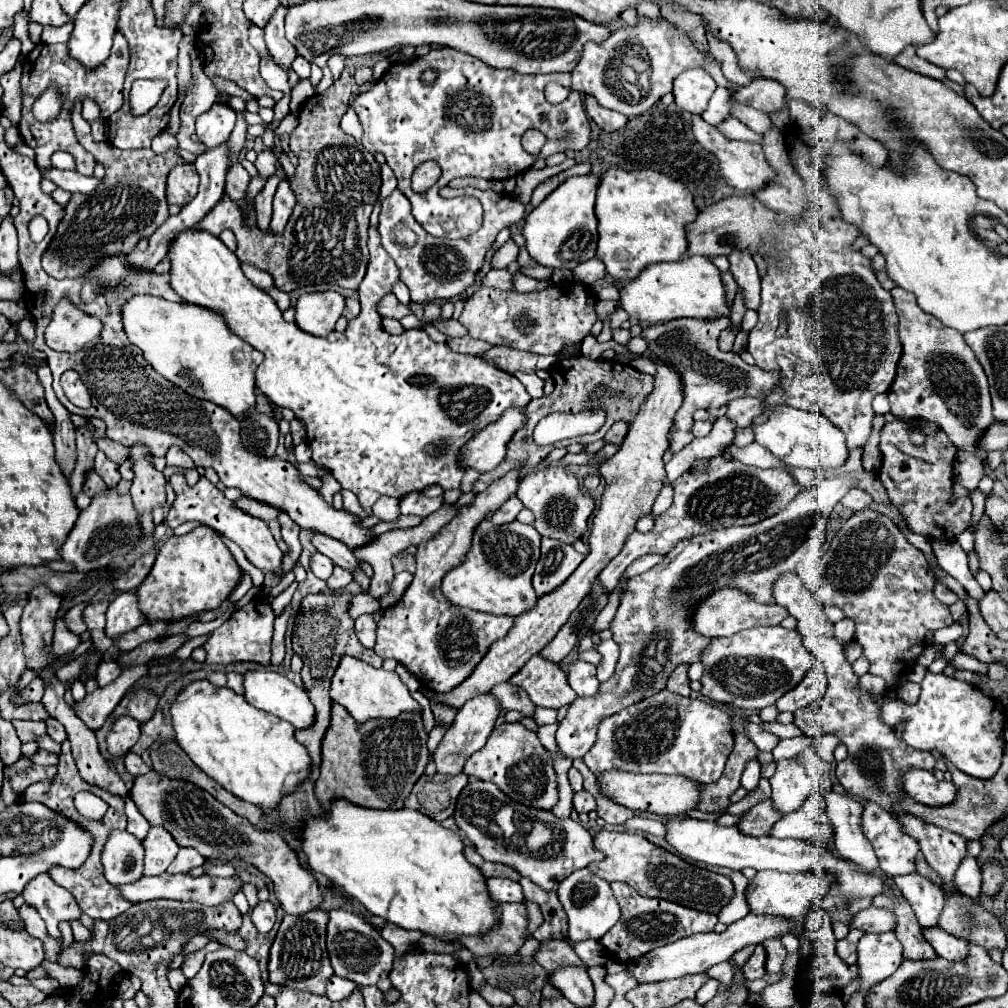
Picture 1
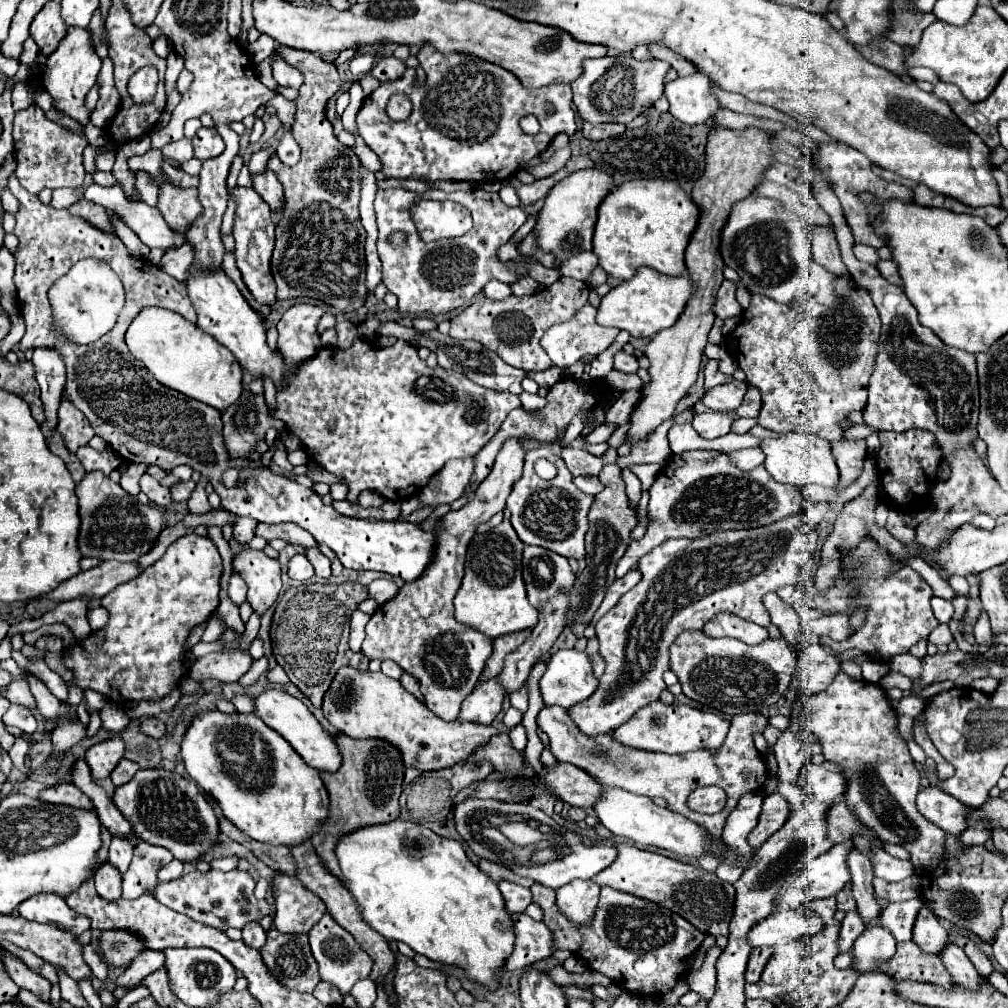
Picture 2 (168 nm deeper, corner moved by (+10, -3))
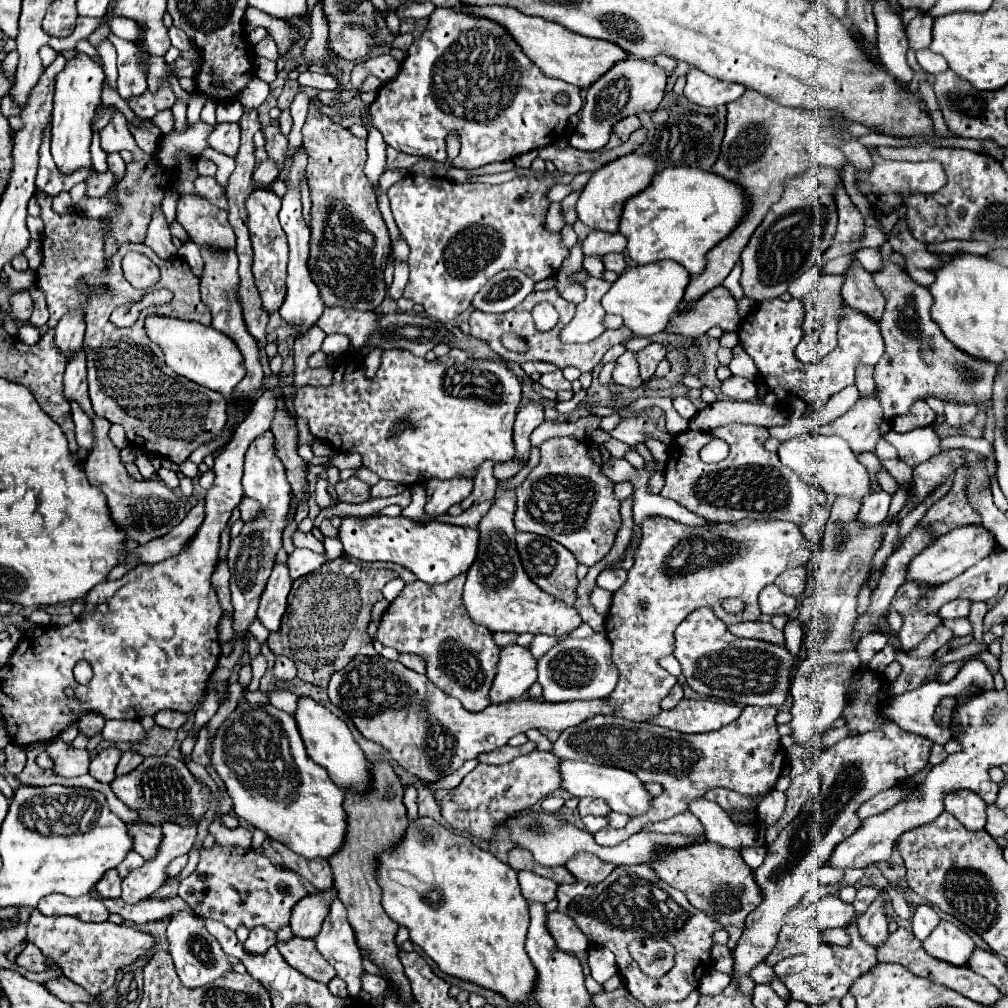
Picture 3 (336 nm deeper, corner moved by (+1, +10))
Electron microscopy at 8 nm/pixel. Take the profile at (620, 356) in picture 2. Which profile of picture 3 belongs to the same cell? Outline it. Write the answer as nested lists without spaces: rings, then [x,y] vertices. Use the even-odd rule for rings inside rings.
[[[625,352],[613,370],[613,382],[627,388],[627,390],[637,390],[643,386],[643,380],[639,376],[639,364],[635,360],[633,352]]]

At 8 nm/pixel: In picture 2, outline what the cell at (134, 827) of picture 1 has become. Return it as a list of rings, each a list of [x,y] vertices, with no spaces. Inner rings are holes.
[[[114,837],[112,845],[110,845],[108,861],[112,865],[116,865],[122,873],[126,873],[130,861],[132,861],[132,849],[134,849],[134,841],[126,841],[126,837]]]

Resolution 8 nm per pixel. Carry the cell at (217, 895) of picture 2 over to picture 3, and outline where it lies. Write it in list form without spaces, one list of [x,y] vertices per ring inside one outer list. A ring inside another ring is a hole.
[[[219,846],[201,848],[201,858],[193,874],[181,880],[181,898],[191,906],[197,916],[223,922],[233,932],[243,924],[249,930],[255,926],[265,926],[279,932],[289,924],[293,906],[309,894],[301,878],[291,872],[271,864],[269,858],[245,850],[239,846]]]

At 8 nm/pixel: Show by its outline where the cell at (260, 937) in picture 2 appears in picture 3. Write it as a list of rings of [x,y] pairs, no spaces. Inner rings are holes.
[[[255,928],[255,930],[251,930],[243,948],[251,954],[263,954],[273,944],[275,944],[275,932],[269,932],[267,928]]]

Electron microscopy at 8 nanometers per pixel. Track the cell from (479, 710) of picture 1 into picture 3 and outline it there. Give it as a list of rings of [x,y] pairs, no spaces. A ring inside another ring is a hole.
[[[509,644],[501,648],[497,676],[491,688],[491,702],[501,704],[521,698],[537,680],[535,658],[529,648]]]

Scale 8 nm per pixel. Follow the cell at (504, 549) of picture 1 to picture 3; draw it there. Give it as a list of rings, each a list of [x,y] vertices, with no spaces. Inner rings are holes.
[[[497,488],[489,512],[479,522],[481,542],[479,556],[471,570],[467,572],[463,604],[473,622],[487,626],[491,632],[531,632],[563,638],[571,630],[583,624],[579,612],[573,606],[557,600],[555,596],[543,592],[523,570],[519,552],[515,546],[515,492]]]

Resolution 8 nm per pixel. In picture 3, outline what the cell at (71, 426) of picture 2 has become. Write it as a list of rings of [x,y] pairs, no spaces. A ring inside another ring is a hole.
[[[83,348],[79,352],[75,352],[69,360],[67,360],[67,368],[65,368],[65,396],[69,400],[75,400],[83,406],[83,410],[87,412],[87,416],[93,416],[93,408],[91,408],[91,400],[89,400],[89,390],[87,390],[87,356],[83,352]]]

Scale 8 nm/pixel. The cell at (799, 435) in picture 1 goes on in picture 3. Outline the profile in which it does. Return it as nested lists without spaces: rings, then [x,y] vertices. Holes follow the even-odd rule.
[[[803,434],[803,436],[785,440],[777,452],[779,452],[781,462],[787,464],[791,470],[795,470],[811,486],[821,486],[821,490],[829,494],[849,496],[857,500],[871,494],[871,478],[865,466],[857,460],[857,456],[853,454],[853,450],[847,446],[843,438]]]

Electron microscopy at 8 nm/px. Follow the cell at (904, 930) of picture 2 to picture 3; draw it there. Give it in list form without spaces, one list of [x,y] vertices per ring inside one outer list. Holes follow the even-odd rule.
[[[917,906],[913,914],[913,934],[923,942],[931,934],[931,930],[935,930],[939,920],[939,914],[931,906]]]

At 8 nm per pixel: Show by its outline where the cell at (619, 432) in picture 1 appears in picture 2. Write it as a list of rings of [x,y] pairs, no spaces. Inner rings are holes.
[[[634,389],[634,391],[624,391],[618,401],[614,401],[610,405],[610,409],[606,411],[606,417],[604,417],[604,425],[624,425],[634,409],[634,405],[638,403],[640,399],[640,389]]]

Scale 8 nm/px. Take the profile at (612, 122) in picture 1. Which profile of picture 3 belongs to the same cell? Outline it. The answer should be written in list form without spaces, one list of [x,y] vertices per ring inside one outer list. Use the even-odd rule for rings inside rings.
[[[629,116],[629,118],[621,120],[621,122],[617,122],[615,128],[613,128],[613,132],[621,138],[621,142],[627,142],[629,136],[631,136],[635,130],[639,130],[639,128],[641,128],[639,118],[637,118],[637,116]]]

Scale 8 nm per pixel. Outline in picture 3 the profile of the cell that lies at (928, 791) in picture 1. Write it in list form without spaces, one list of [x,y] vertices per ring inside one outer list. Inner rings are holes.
[[[959,790],[945,796],[945,810],[957,816],[957,820],[969,830],[983,830],[987,822],[985,802],[971,790]]]

